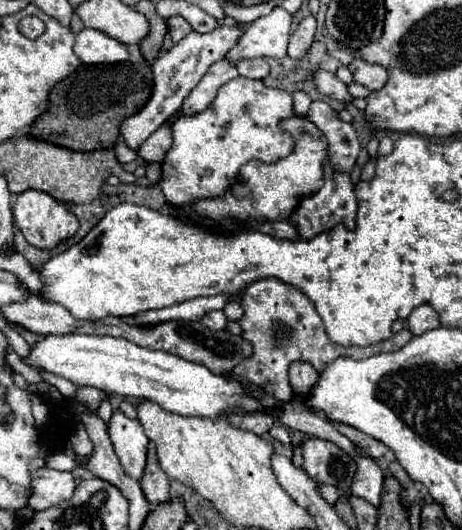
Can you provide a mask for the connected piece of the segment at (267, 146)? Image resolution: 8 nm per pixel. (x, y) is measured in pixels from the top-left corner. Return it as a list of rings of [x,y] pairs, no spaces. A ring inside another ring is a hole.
[[[235,78],[227,82],[213,104],[195,116],[181,116],[173,124],[173,146],[167,152],[165,160],[161,162],[163,176],[161,176],[161,188],[165,192],[165,198],[169,204],[181,206],[189,204],[197,198],[215,198],[225,194],[229,186],[233,184],[239,168],[249,160],[261,160],[261,162],[277,162],[293,152],[293,138],[279,128],[279,122],[287,116],[293,116],[293,100],[289,92],[267,88],[261,80],[249,80],[249,78]]]

